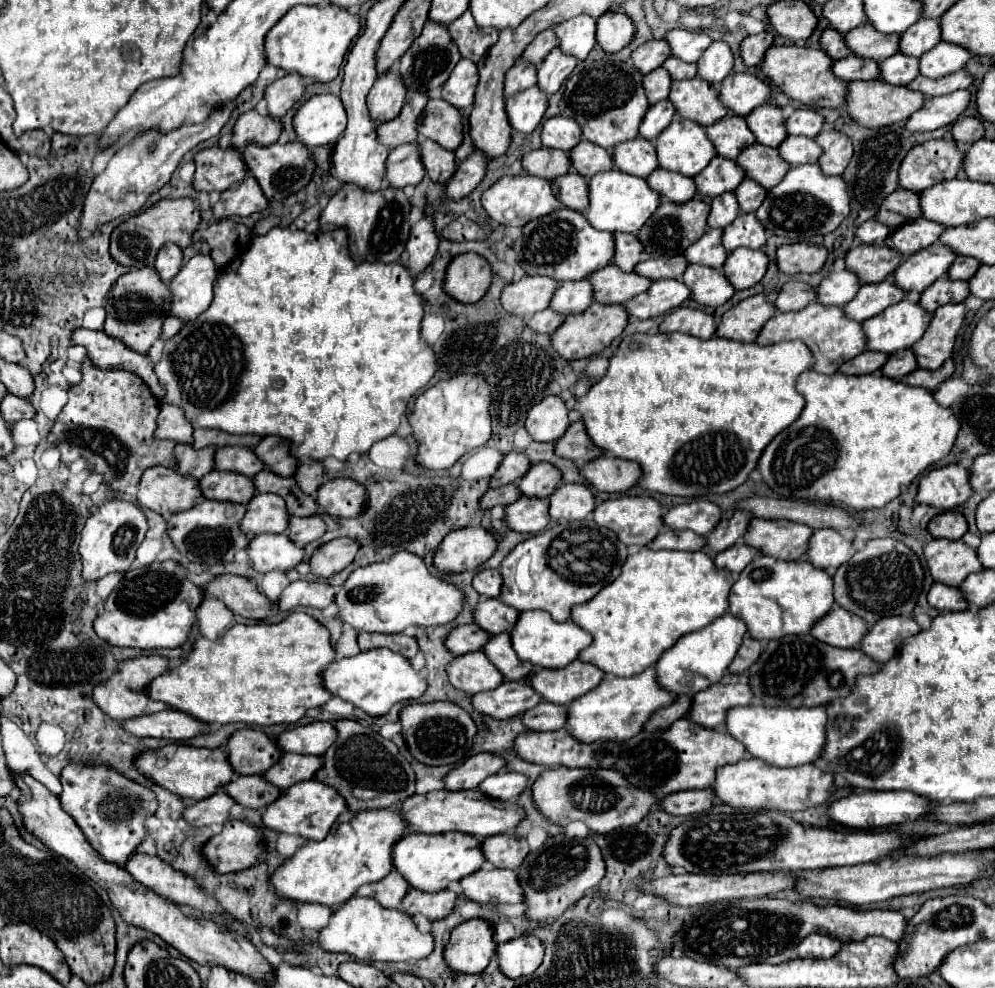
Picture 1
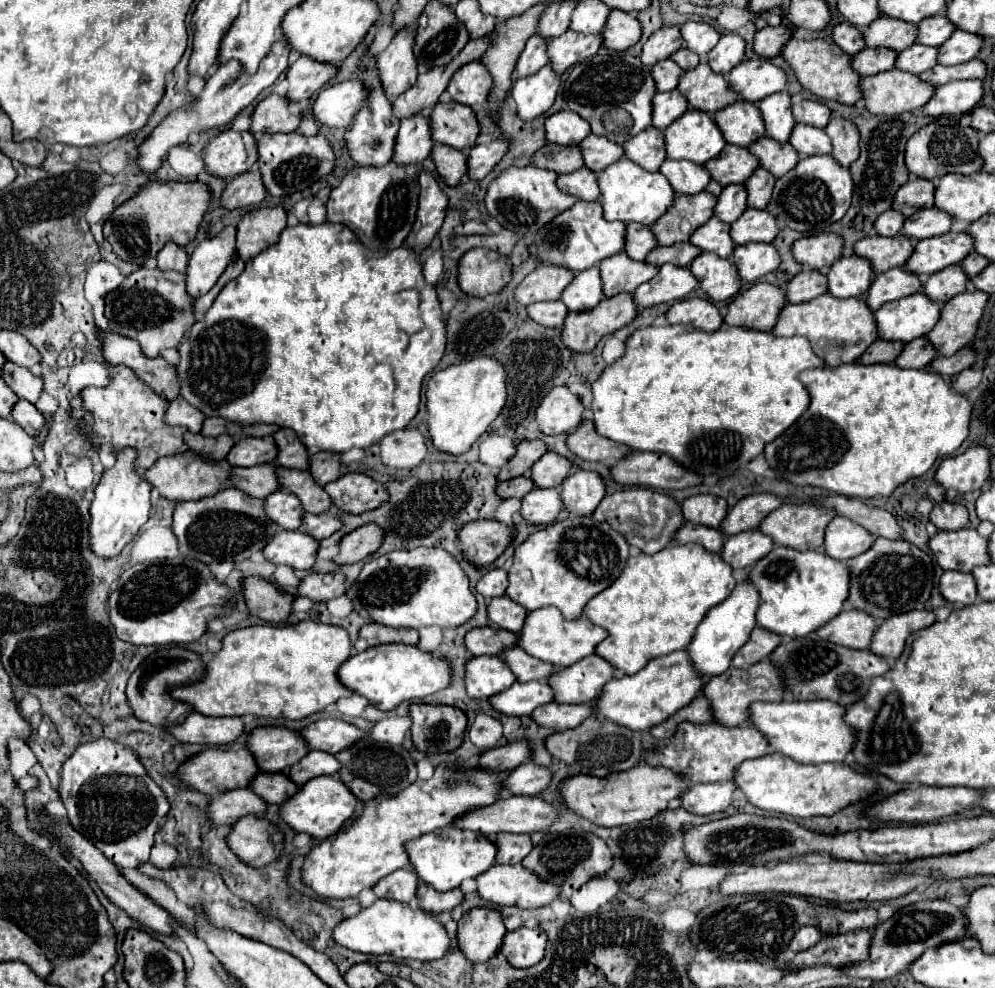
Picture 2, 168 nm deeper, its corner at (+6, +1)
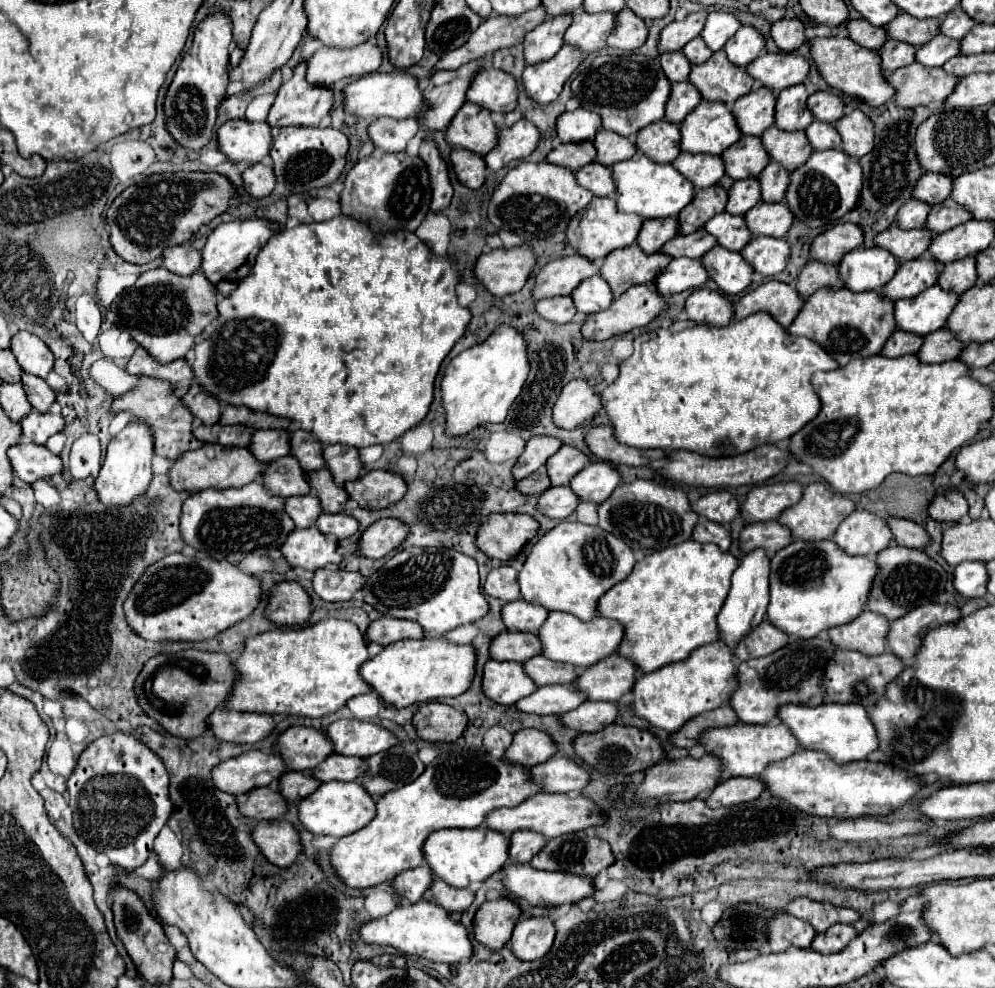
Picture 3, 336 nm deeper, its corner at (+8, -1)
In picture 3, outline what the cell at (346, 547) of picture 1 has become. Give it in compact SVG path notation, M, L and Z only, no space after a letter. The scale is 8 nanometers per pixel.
M384 518L374 522L374 526L362 532L352 554L380 560L390 552L394 552L404 538L406 538L406 526L402 526L402 522L394 518Z

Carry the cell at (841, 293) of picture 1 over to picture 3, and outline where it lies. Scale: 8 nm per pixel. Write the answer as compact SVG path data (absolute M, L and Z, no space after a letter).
M862 248L848 252L838 266L846 290L868 292L882 288L894 276L898 262L882 248Z

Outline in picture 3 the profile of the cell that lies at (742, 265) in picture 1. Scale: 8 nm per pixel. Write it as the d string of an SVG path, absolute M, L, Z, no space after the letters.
M758 236L752 238L740 254L754 268L754 272L760 272L762 276L774 276L786 268L790 246L784 238Z

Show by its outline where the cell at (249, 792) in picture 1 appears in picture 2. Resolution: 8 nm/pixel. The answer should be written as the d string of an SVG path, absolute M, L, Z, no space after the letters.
M262 772L262 774L258 774L252 782L252 788L268 804L282 804L284 800L292 798L300 790L300 786L292 784L292 778L288 774L282 774L282 772L276 772L276 774Z

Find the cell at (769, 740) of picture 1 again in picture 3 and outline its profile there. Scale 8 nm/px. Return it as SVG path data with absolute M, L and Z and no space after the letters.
M822 702L818 706L784 704L778 708L776 718L778 722L790 728L790 732L804 750L826 752L838 764L866 760L868 754L872 754L878 748L874 726L866 716L864 706L858 704L834 704L834 702Z

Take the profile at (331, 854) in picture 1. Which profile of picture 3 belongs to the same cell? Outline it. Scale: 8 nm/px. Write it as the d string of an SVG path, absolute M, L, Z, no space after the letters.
M448 752L440 754L426 770L410 782L410 786L402 786L402 790L392 790L376 800L376 816L358 832L340 838L330 850L330 864L334 874L350 888L372 888L382 882L390 882L396 874L408 868L416 868L424 864L422 844L424 840L440 828L478 828L484 824L484 818L490 810L502 806L518 806L524 798L536 794L540 788L534 786L528 778L528 770L518 764L508 764L504 760L496 760L486 756L484 752Z

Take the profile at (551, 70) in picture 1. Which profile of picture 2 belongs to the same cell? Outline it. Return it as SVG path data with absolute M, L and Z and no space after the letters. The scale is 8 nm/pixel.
M570 28L562 34L550 40L548 44L548 56L556 72L564 72L570 66L594 56L602 48L602 32L596 36L580 36L580 32L572 32Z

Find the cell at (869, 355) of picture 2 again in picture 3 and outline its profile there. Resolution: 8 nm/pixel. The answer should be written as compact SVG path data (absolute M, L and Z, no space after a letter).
M896 330L896 332L888 338L888 342L884 344L880 356L900 358L900 356L916 354L920 346L922 346L922 338L918 338L916 334L902 334L902 330Z

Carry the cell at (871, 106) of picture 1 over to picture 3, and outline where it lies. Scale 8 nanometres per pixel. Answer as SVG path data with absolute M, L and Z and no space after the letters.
M914 62L888 74L886 82L896 92L892 98L896 106L916 108L928 106L930 102L942 102L958 78L946 74L942 68L926 68Z

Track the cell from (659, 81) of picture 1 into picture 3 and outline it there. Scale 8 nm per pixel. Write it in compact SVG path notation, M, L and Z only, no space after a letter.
M670 52L670 54L662 54L660 56L660 64L662 70L666 74L666 78L676 84L676 82L684 82L690 74L690 62L686 62L686 56L682 52Z

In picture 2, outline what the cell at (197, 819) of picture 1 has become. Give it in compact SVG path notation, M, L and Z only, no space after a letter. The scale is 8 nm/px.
M250 786L246 788L236 788L226 794L222 794L218 800L210 802L210 818L216 824L236 824L238 818L248 816L248 814L264 814L266 812L266 802L252 792Z

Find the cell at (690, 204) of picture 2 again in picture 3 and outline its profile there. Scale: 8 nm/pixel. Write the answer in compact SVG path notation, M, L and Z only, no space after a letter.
M710 186L706 190L696 190L690 206L678 214L678 234L692 234L700 230L712 216L720 214L728 202L728 194L722 186Z

